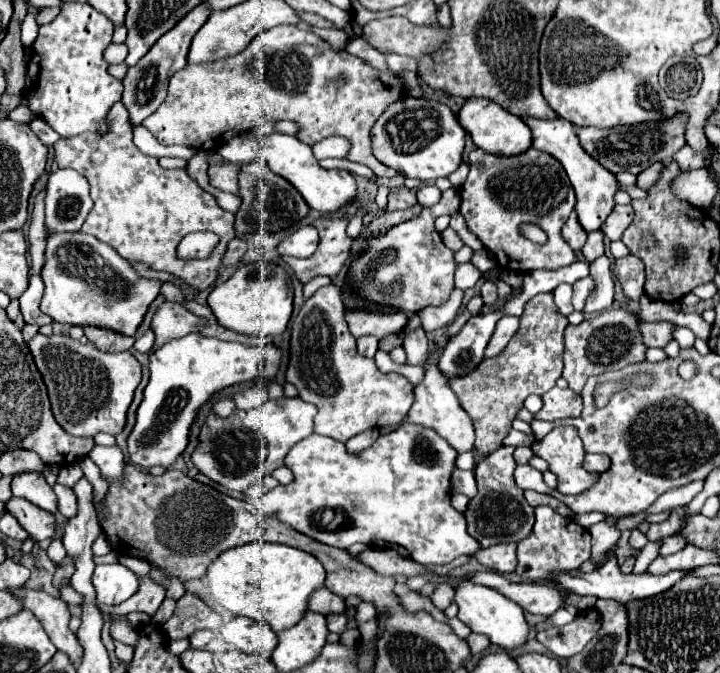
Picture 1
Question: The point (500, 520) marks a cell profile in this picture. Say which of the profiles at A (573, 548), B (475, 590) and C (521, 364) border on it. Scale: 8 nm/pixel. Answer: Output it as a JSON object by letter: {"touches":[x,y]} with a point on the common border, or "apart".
{"A":{"touches":[531,528]},"B":"apart","C":{"touches":[491,451]}}

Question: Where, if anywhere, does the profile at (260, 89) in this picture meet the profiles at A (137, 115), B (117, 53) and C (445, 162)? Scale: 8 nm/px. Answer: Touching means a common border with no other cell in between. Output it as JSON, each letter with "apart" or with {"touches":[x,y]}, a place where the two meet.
{"A":{"touches":[166,92]},"B":"apart","C":{"touches":[370,138]}}

